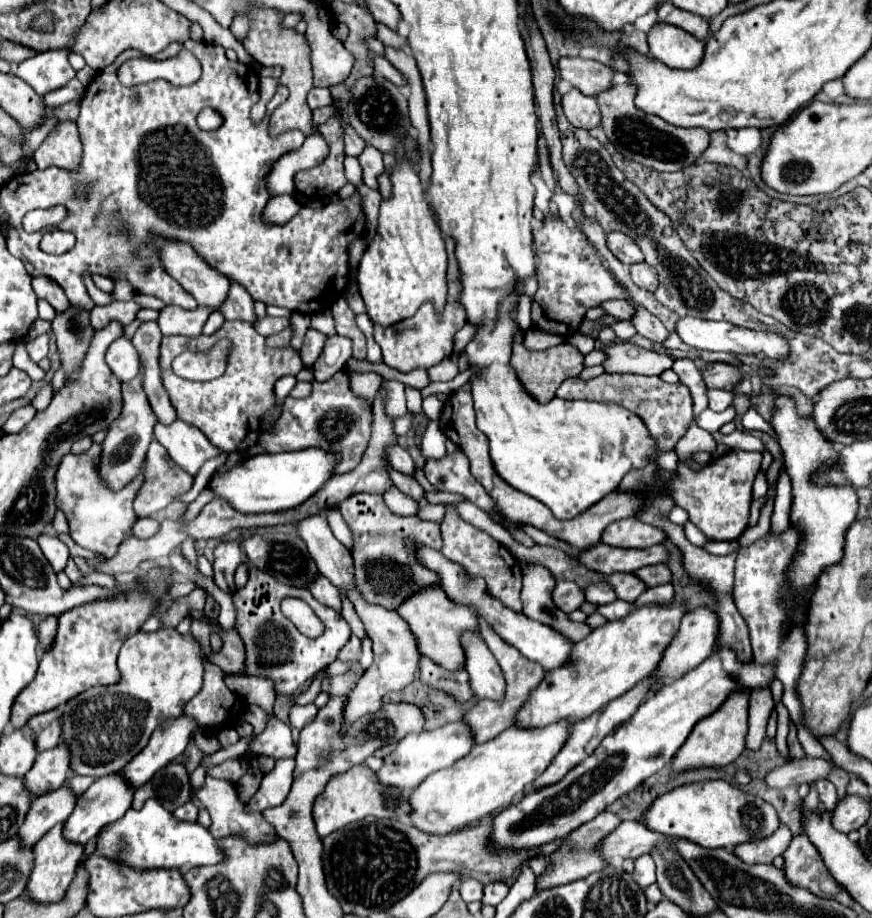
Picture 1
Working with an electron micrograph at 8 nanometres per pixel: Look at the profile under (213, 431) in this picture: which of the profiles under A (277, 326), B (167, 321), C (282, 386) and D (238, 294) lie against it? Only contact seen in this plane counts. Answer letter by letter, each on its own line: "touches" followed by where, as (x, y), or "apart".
A: touches (258, 331)
B: touches (183, 336)
C: touches (275, 384)
D: touches (240, 319)

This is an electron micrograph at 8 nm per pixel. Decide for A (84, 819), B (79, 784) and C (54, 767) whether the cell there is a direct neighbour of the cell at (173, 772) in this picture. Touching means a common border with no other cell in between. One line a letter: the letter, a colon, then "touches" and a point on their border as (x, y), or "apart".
A: touches (133, 797)
B: apart
C: apart

